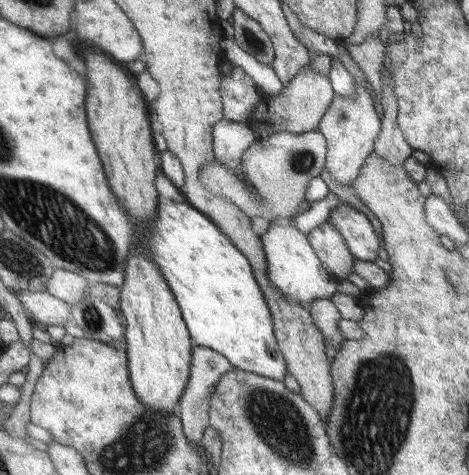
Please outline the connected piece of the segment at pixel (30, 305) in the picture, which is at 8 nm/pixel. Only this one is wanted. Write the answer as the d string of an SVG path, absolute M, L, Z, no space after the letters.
M14 291L29 316L46 326L65 325L66 321L72 321L70 305L63 300L52 296L48 291Z

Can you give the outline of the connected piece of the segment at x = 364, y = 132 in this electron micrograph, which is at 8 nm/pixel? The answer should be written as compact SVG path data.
M354 80L353 97L343 97L336 94L329 110L322 115L321 122L316 128L327 142L325 167L336 179L337 183L348 186L360 175L360 170L369 159L369 154L376 146L378 135L381 134L381 119L374 107L374 99L378 98L374 87L368 82L365 85Z

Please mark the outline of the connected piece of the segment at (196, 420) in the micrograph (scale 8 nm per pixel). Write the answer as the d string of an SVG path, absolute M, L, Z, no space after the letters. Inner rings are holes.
M196 342L193 343L193 362L189 385L186 388L185 395L181 397L180 403L177 404L177 410L174 410L173 414L181 418L189 440L192 440L194 448L198 448L198 452L203 452L203 454L206 453L203 448L204 431L210 426L210 401L214 397L214 390L220 378L234 368L223 355L214 352L210 348L198 346Z

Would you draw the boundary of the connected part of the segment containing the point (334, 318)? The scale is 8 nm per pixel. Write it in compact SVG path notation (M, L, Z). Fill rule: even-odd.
M319 298L311 302L310 314L325 336L325 345L338 350L346 338L344 333L340 331L340 320L342 318L335 304L331 299Z

